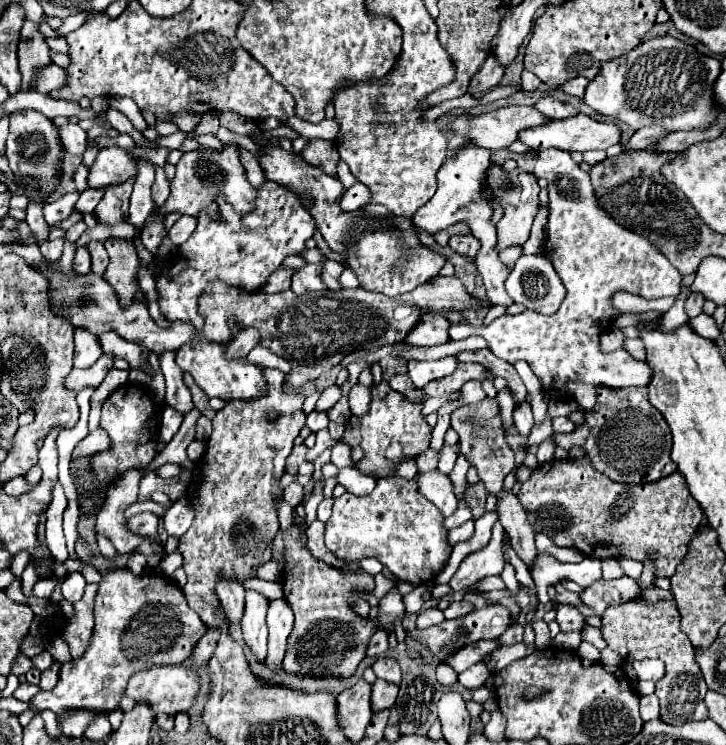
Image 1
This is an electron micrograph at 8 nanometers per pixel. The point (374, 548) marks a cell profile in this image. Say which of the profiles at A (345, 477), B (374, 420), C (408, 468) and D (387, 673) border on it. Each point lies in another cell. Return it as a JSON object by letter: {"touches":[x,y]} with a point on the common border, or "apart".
{"A":{"touches":[367,493]},"B":{"touches":[386,477]},"C":{"touches":[404,477]},"D":"apart"}

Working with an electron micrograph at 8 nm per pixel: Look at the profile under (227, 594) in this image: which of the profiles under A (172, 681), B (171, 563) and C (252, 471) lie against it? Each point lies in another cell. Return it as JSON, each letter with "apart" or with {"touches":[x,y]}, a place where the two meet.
{"A":"apart","B":"apart","C":{"touches":[225,578]}}

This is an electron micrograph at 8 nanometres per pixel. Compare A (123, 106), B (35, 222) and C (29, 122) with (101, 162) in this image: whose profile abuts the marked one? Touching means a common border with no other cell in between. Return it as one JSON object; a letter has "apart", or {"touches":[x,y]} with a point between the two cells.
{"A":"apart","B":"apart","C":"apart"}

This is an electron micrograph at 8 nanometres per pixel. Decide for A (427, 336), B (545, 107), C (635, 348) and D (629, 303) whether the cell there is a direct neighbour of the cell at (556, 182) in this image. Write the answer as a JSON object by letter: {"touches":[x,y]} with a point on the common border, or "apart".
{"A":{"touches":[448,332]},"B":"apart","C":{"touches":[632,355]},"D":{"touches":[636,295]}}

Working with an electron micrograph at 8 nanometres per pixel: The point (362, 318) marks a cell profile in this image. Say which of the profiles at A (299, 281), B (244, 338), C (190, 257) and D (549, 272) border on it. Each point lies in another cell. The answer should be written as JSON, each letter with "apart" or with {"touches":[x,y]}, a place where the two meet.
{"A":{"touches":[306,292]},"B":{"touches":[254,329]},"C":{"touches":[234,286]},"D":"apart"}

